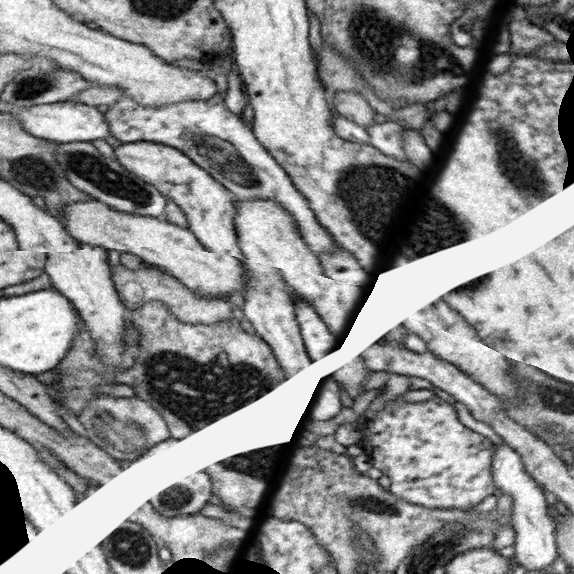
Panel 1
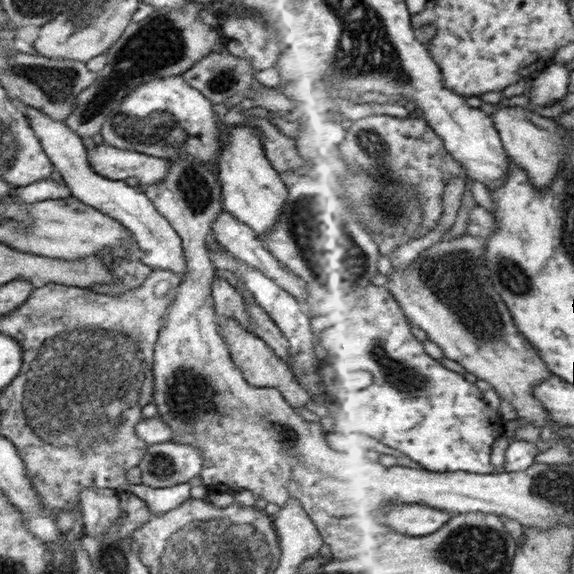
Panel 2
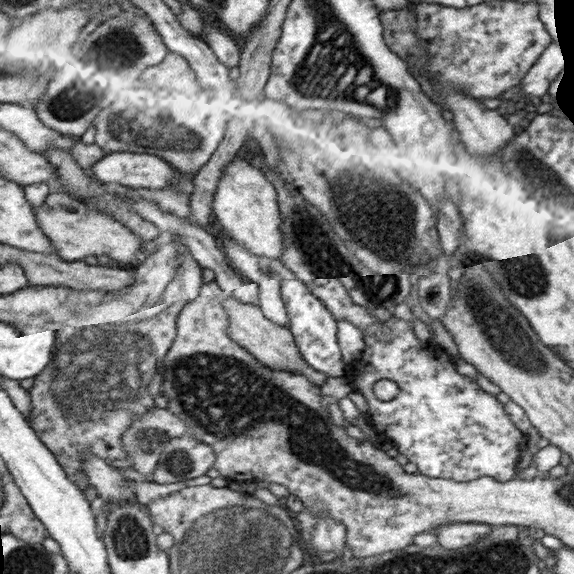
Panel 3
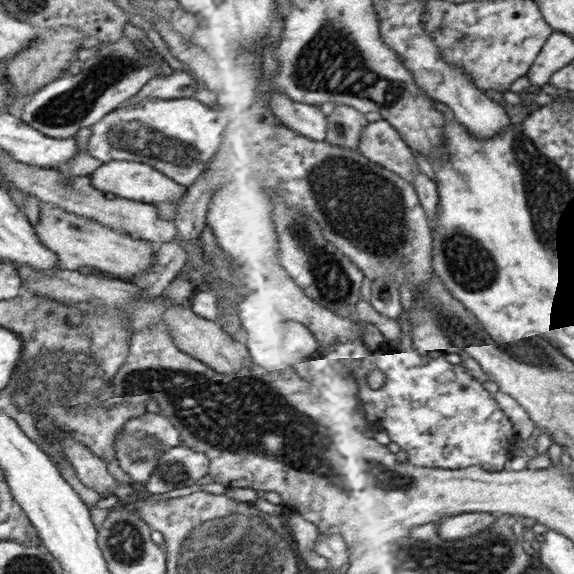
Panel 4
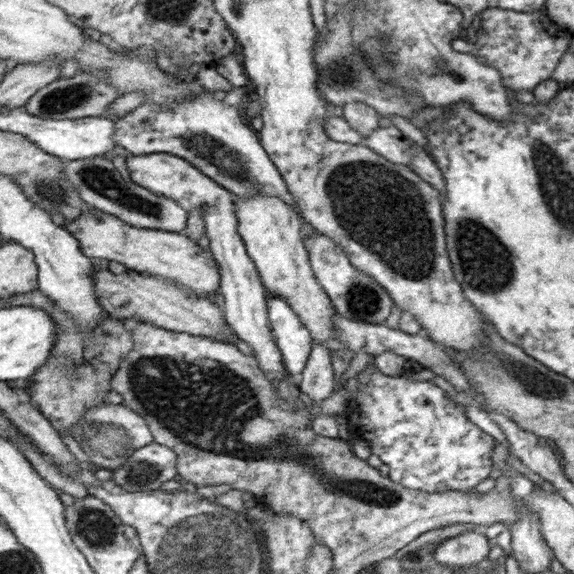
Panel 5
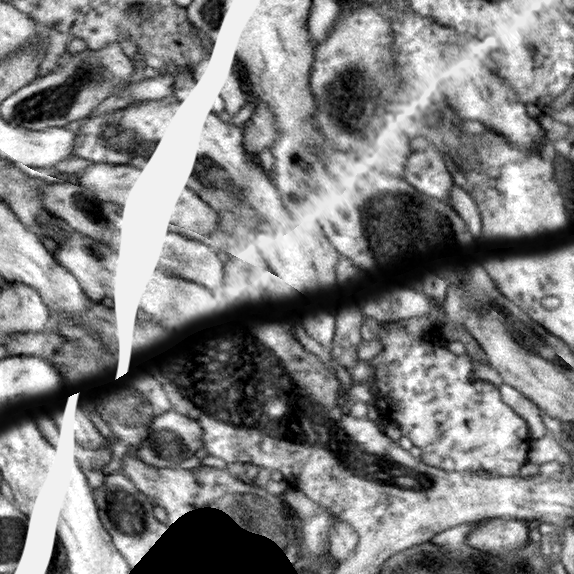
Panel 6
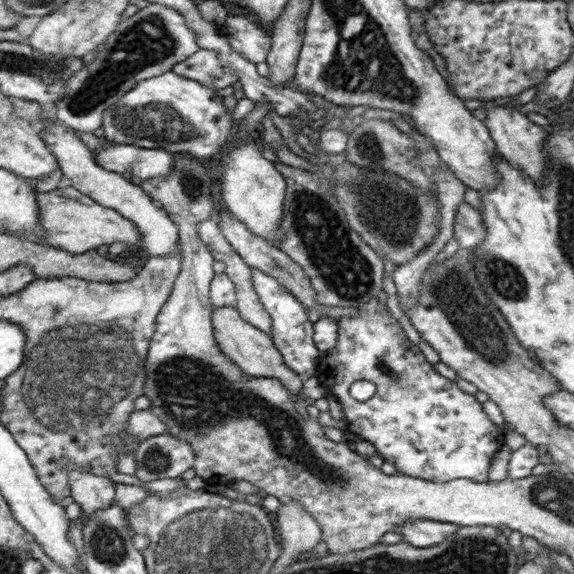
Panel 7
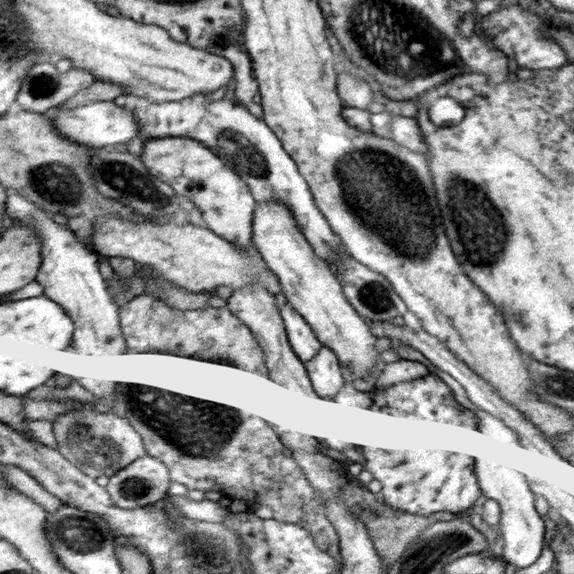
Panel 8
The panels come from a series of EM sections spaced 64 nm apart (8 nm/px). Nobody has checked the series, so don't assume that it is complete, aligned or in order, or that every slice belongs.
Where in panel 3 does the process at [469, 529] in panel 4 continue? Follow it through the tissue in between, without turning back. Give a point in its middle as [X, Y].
[454, 536]

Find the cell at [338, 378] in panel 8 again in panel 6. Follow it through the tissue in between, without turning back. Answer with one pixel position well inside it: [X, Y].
[344, 347]

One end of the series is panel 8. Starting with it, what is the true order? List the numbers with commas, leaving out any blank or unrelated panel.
8, 1, 5, 6, 4, 3, 7, 2

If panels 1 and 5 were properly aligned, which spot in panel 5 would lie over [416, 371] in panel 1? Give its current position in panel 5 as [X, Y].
[407, 354]

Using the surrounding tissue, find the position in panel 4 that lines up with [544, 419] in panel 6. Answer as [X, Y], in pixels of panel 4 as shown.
[531, 422]

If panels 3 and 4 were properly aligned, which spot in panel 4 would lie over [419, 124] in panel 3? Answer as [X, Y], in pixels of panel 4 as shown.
[421, 116]

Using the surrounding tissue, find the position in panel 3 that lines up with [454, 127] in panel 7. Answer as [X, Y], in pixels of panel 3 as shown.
[429, 130]

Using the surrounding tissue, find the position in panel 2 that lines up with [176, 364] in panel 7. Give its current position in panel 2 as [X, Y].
[178, 373]

